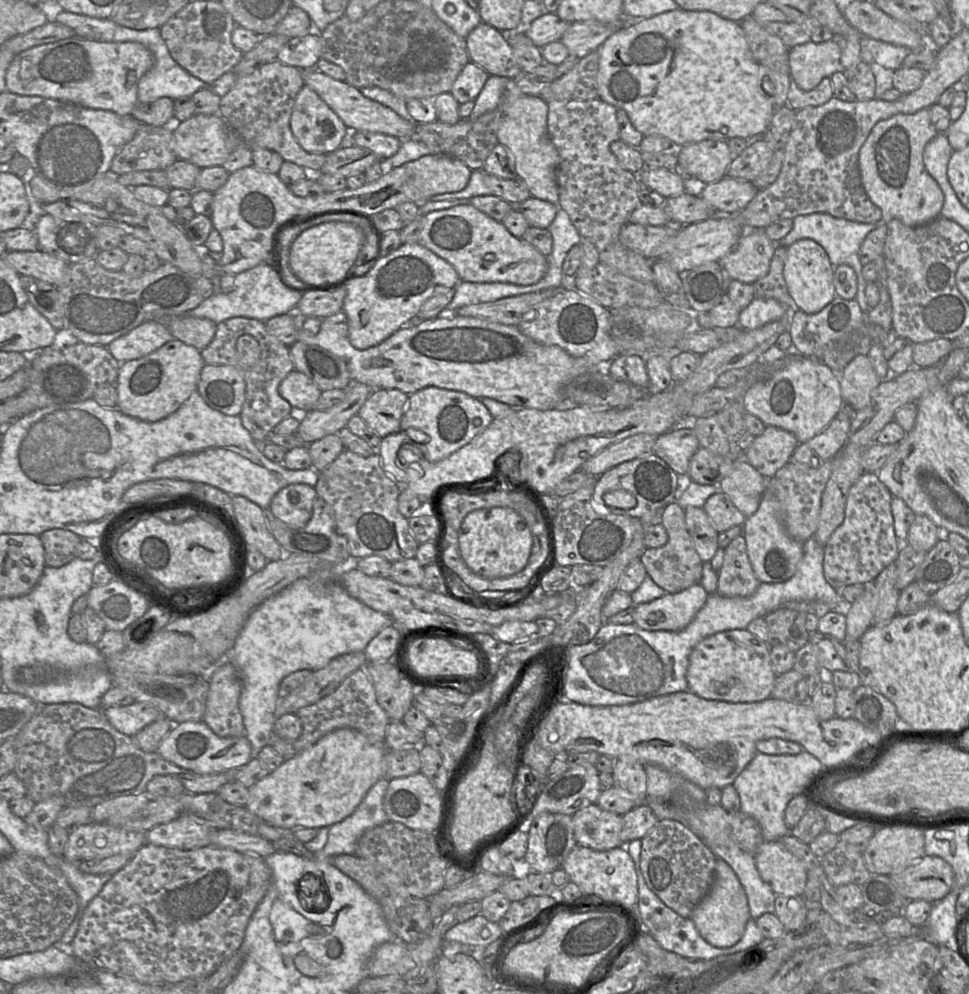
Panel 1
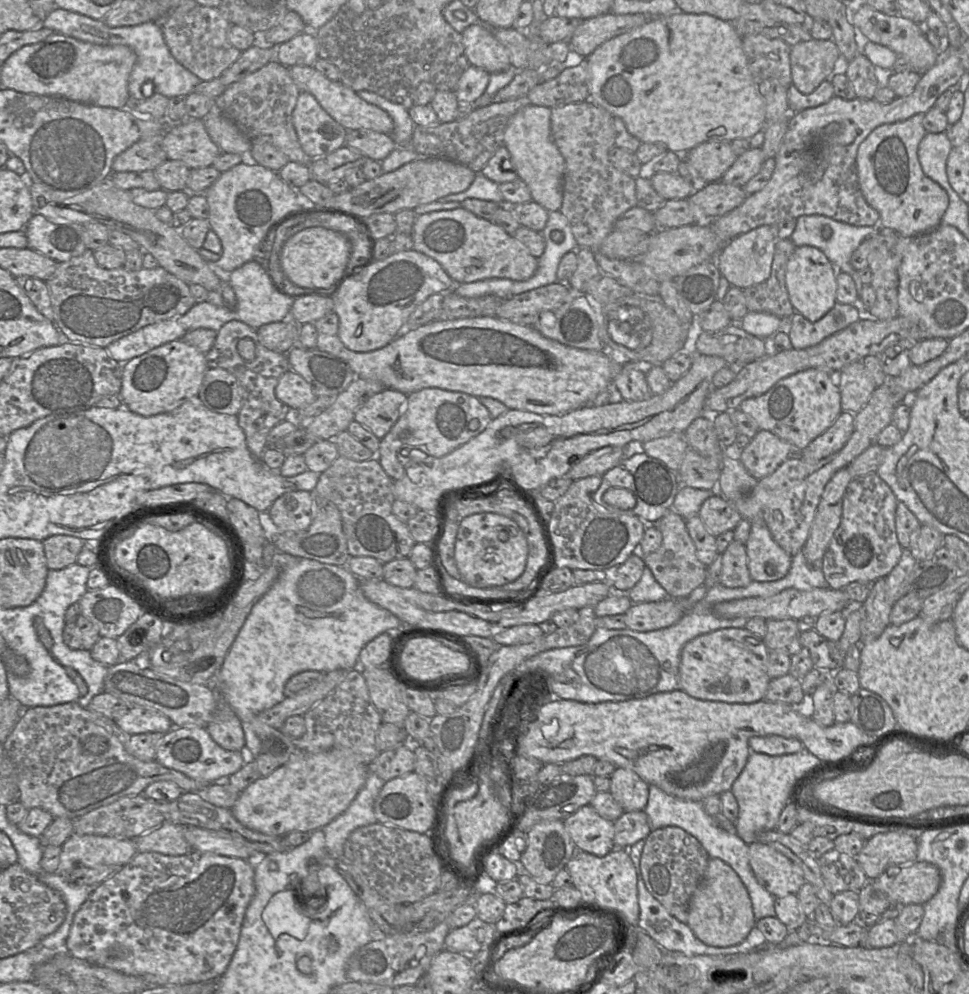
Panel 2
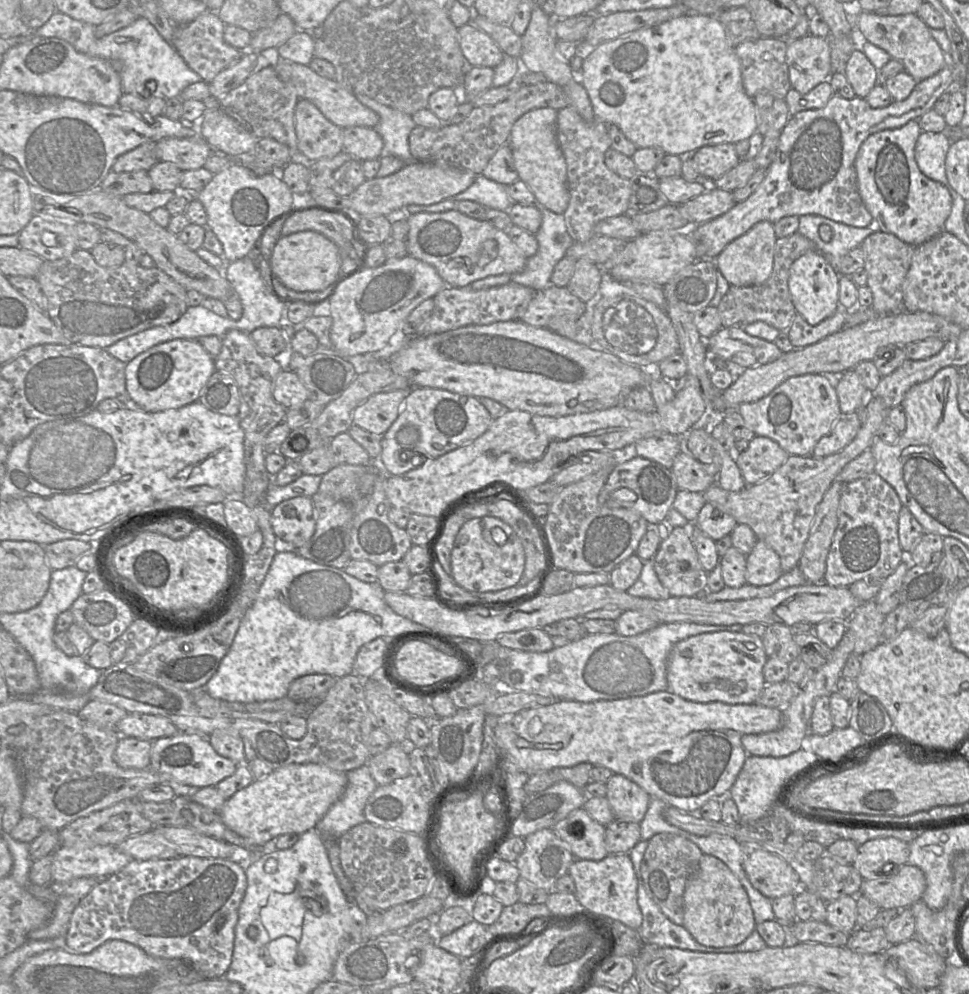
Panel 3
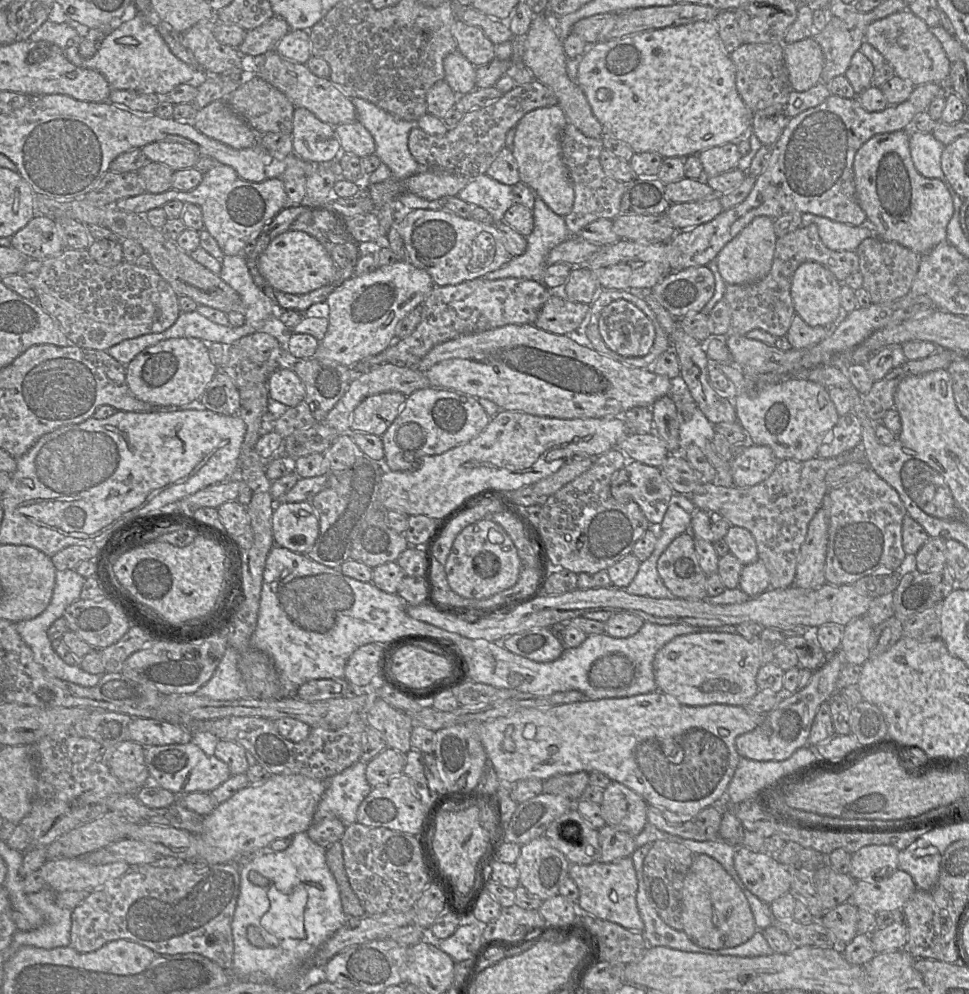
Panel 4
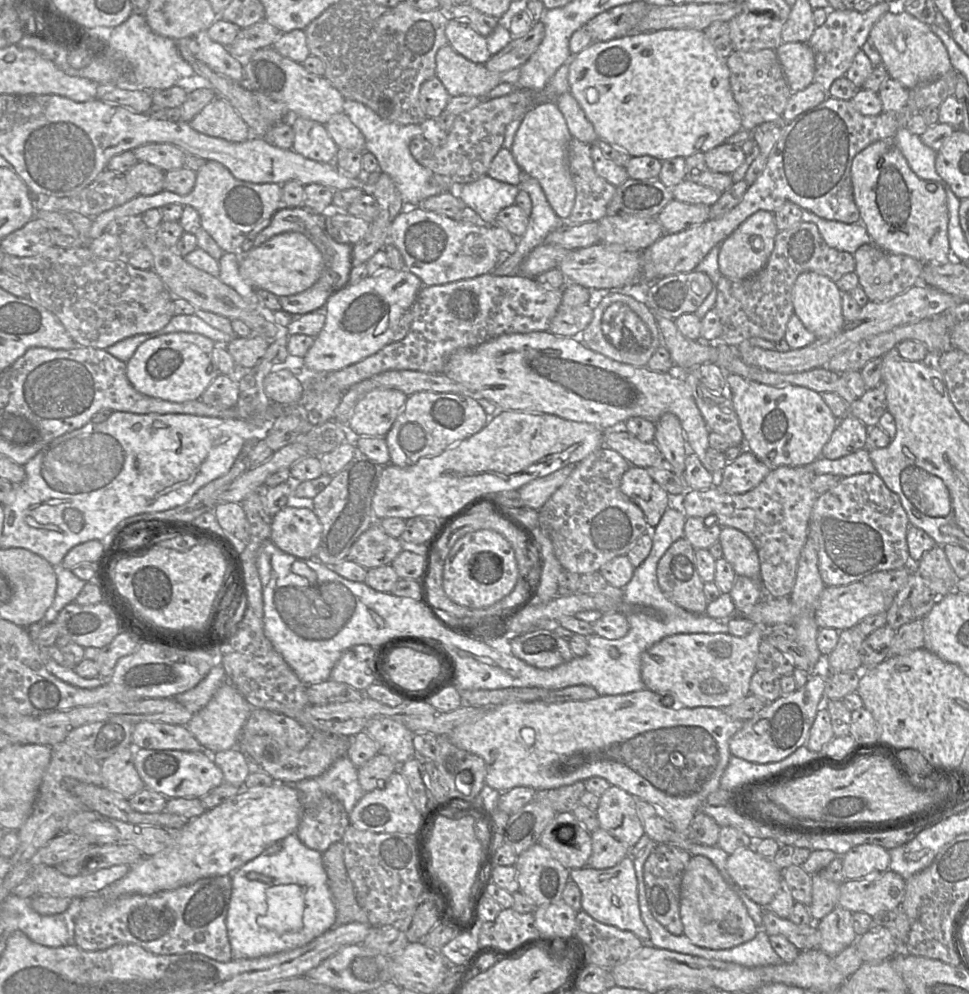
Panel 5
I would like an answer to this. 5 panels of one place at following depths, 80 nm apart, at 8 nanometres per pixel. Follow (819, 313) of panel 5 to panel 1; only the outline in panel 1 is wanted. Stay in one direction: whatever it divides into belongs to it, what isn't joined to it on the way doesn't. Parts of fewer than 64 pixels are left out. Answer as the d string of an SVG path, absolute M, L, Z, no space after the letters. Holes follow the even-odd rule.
M801 239L787 247L783 275L795 307L805 313L818 313L836 297L833 265L824 248L812 239Z

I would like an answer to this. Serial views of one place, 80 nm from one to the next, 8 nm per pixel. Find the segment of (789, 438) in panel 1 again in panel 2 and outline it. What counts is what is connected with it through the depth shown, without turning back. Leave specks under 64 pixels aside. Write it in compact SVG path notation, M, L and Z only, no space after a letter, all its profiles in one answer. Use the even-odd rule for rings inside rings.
M759 430L752 438L747 447L738 451L738 459L741 461L748 473L755 479L760 480L772 474L783 462L793 454L798 454L794 446L768 430Z

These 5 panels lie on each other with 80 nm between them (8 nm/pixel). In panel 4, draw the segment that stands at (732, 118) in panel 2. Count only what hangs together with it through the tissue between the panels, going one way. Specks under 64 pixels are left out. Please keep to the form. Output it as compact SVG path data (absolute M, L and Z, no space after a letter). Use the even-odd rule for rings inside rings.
M713 20L659 28L589 45L580 57L576 82L604 132L629 144L636 154L653 152L663 158L689 157L752 132L754 113L737 91L735 65Z

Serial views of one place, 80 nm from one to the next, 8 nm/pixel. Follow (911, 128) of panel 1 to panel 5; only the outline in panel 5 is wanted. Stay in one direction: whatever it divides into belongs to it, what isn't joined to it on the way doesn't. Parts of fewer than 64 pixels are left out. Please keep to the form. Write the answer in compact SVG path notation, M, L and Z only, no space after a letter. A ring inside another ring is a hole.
M893 140L876 141L852 161L853 198L873 243L923 263L944 264L953 259L948 240L949 214L944 187L918 177Z

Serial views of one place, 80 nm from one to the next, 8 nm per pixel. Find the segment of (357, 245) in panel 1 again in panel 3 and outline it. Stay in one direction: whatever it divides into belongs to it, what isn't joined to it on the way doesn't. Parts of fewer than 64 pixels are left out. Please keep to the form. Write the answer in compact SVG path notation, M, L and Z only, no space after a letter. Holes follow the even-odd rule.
M300 231L281 236L271 258L272 274L287 288L298 291L321 291L341 279L340 253L337 245L315 231Z

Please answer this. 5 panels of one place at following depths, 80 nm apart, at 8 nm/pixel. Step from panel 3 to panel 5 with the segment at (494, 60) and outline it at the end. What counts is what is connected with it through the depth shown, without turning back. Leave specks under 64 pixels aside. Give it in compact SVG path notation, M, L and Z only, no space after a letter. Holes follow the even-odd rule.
M450 18L445 34L448 44L466 59L484 65L490 58L486 37L479 34L467 22Z

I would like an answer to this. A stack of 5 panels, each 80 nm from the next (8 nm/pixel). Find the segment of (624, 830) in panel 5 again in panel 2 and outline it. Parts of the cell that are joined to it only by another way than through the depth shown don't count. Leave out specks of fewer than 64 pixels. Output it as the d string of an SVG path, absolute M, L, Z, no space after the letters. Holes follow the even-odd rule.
M616 767L610 776L610 793L624 812L644 810L649 796L649 784L628 768Z

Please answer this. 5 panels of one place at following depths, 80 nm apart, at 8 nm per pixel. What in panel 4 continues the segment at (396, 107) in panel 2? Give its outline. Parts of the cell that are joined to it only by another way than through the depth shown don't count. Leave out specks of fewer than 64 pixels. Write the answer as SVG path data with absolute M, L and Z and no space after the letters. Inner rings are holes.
M351 98L356 109L356 118L372 135L375 141L375 155L382 163L388 166L392 173L391 178L403 180L423 168L414 159L408 147L408 137L412 129L418 127L416 121L406 121L395 117L389 112L362 98Z

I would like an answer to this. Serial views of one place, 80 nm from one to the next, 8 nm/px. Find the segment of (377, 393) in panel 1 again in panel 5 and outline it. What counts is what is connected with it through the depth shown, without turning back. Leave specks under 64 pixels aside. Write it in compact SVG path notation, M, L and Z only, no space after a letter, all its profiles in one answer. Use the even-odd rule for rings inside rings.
M392 388L368 392L356 404L347 427L351 436L385 437L403 409L407 395Z

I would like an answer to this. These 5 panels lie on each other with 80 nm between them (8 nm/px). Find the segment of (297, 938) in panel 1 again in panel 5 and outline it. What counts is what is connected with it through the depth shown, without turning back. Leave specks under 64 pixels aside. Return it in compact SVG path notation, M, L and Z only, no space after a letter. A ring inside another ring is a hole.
M296 884L271 886L266 891L268 911L258 916L258 925L277 933L296 933L303 927L305 908L302 887Z

